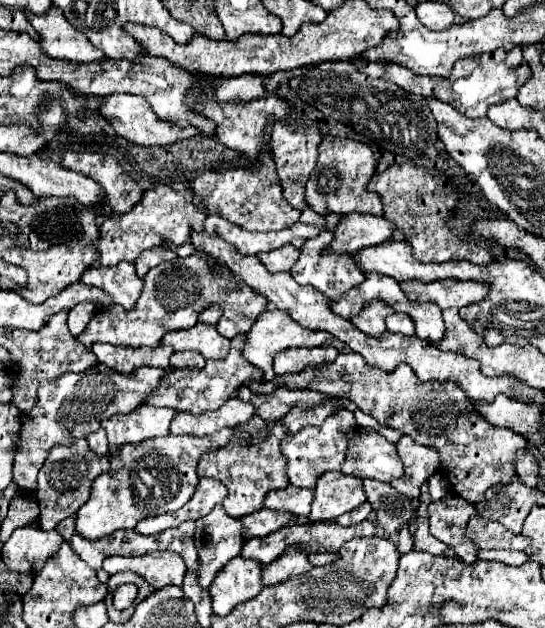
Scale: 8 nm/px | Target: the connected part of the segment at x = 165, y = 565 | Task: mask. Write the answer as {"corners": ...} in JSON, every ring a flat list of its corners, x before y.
{"corners":[[148,552,144,556,112,556,104,560,104,570,112,576,124,570,140,574,152,588,160,590,164,586,180,586,186,574,184,560,174,552]]}

